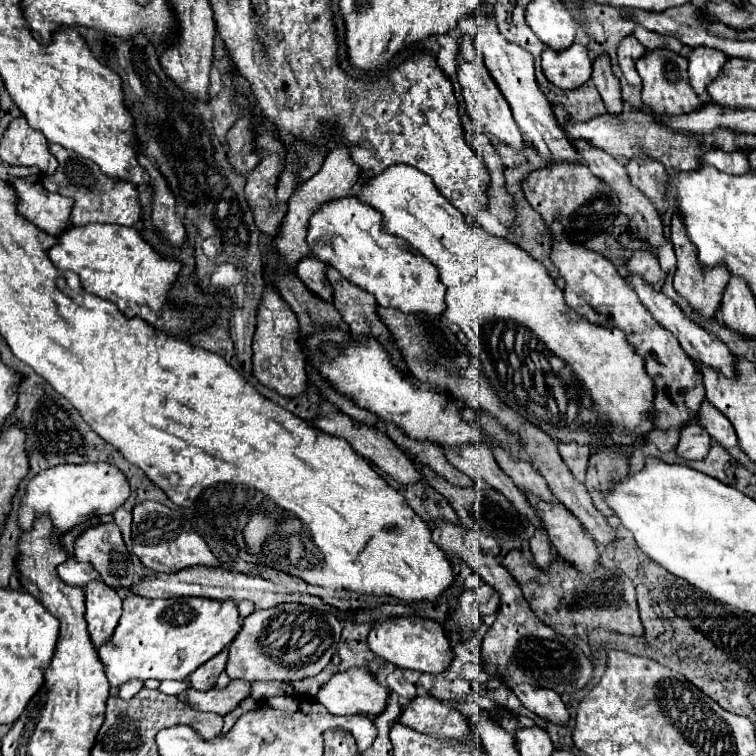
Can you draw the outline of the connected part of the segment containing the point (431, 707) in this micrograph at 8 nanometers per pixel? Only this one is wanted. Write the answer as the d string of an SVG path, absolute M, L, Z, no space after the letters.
M430 694L412 698L400 714L400 722L436 738L454 738L460 742L470 740L470 728L464 716Z

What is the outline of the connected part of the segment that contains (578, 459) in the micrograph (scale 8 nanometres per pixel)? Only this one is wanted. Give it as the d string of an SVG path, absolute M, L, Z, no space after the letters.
M558 442L558 452L560 452L562 460L568 464L568 468L572 470L572 474L576 476L576 480L584 482L590 448L586 444L582 446L576 442Z

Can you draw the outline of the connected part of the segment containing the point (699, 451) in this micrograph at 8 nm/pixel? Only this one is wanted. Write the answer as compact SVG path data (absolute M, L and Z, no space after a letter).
M696 420L696 424L692 422L680 432L680 444L676 452L686 460L702 460L706 458L710 444L712 444L712 438L708 436L708 432L704 432L700 422Z

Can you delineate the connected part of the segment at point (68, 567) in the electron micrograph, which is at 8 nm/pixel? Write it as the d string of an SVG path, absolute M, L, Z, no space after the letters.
M74 558L62 562L56 568L56 572L58 572L58 576L64 582L68 582L72 586L86 586L90 580L98 580L100 578L100 574L94 570L92 564L82 564L82 562L74 560Z

